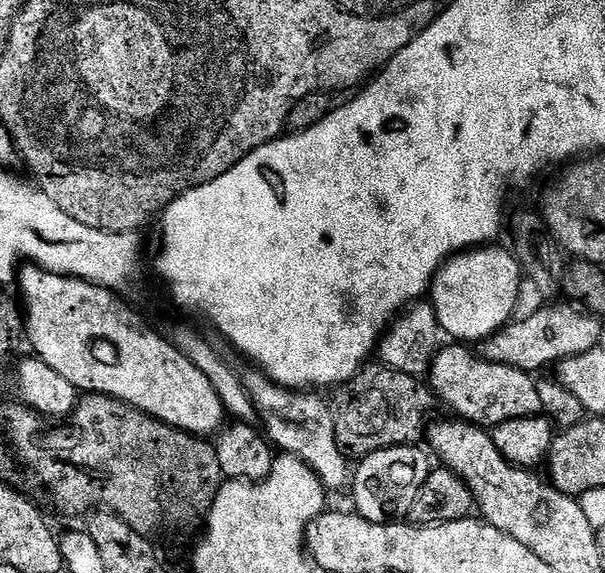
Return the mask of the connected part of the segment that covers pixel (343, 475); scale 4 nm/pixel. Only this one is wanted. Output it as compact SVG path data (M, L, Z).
M252 371L244 373L243 381L269 442L282 453L295 456L305 463L330 493L340 488L348 489L351 484L351 461L343 454L335 438L335 418L330 401L326 397L324 400L321 397L324 395L316 391L285 388L264 372Z

